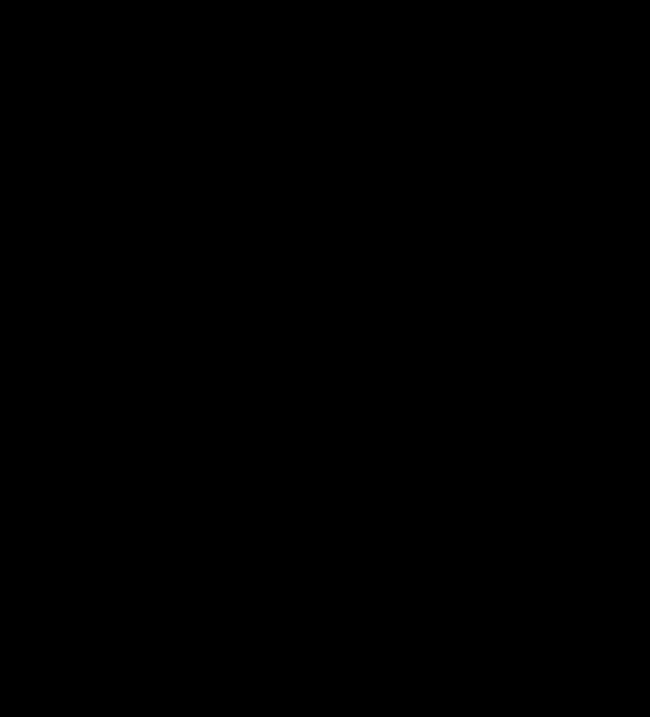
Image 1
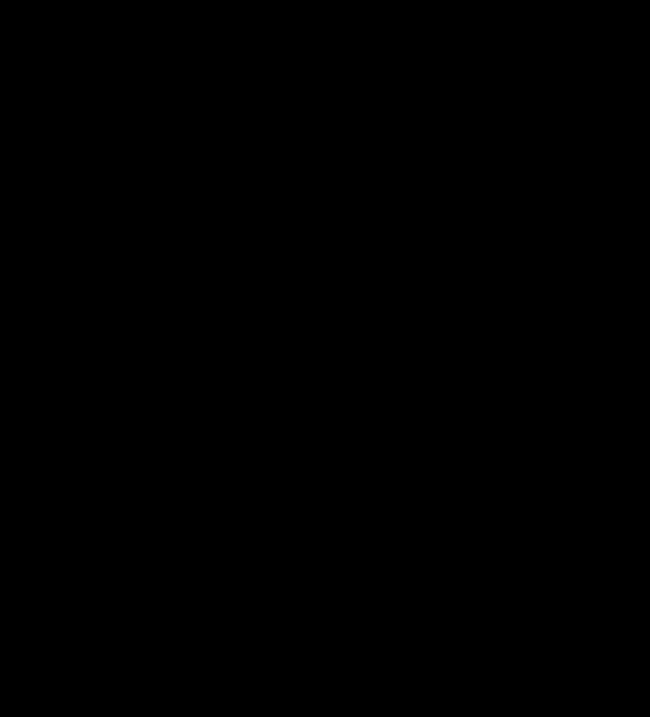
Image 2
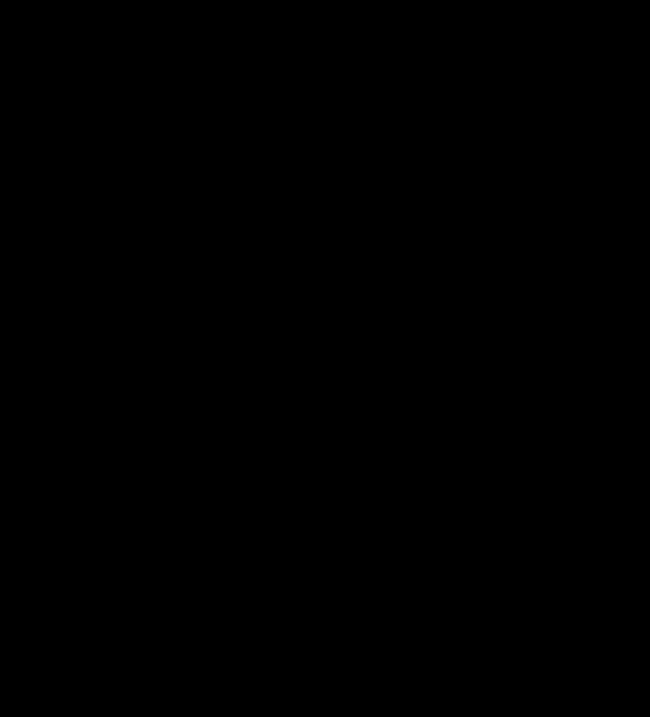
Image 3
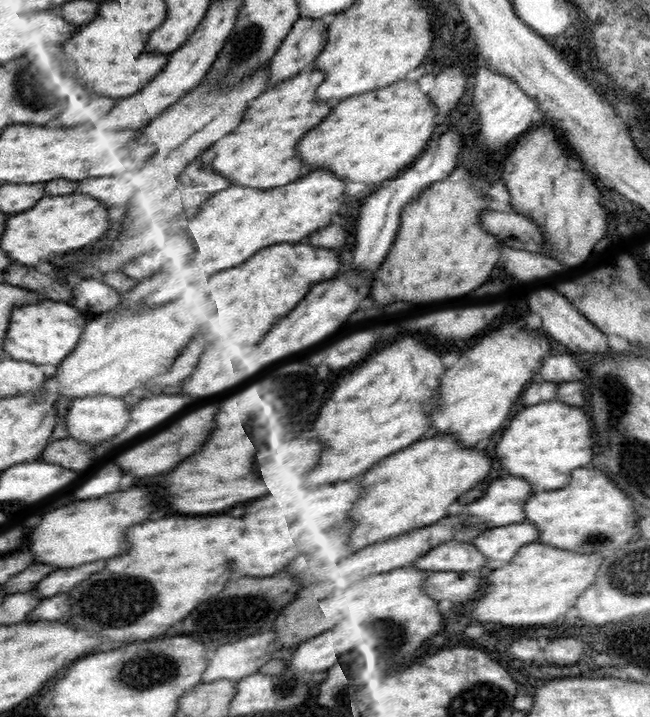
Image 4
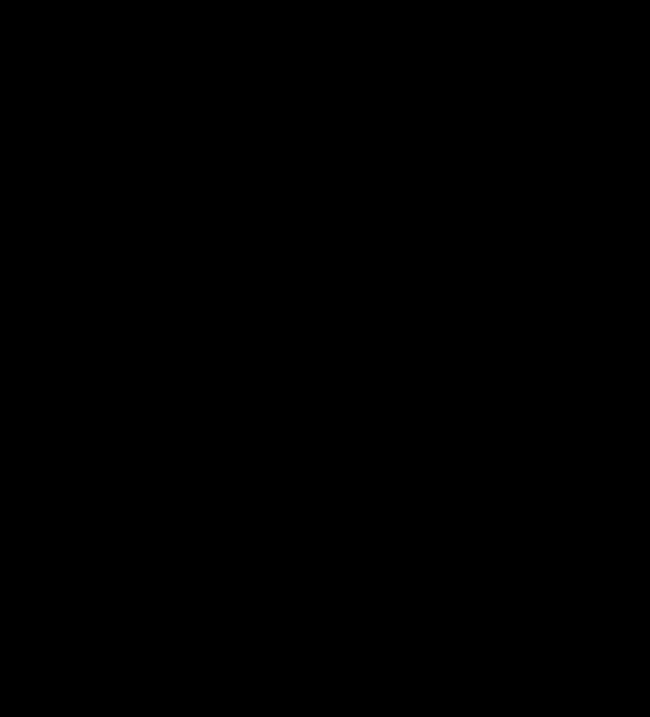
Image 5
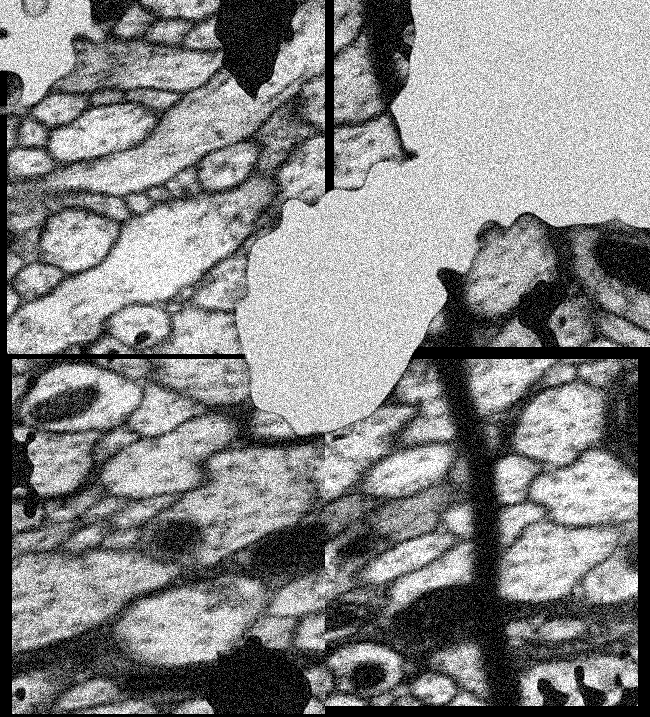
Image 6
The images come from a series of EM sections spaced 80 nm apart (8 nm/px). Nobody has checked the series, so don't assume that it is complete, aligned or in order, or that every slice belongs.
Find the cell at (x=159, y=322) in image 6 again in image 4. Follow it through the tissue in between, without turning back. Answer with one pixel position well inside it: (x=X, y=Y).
(x=94, y=419)

